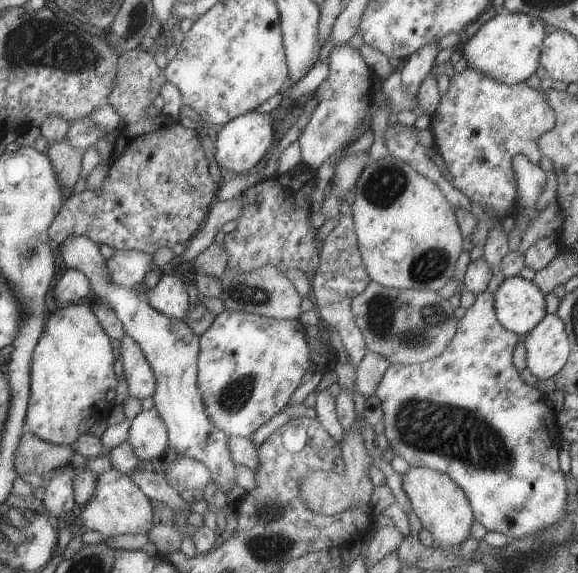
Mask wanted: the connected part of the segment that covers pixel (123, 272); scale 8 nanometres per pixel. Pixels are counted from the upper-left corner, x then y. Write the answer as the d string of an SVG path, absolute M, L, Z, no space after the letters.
M114 250L113 254L105 259L109 279L124 289L131 288L136 283L140 284L152 263L151 255L136 250Z

